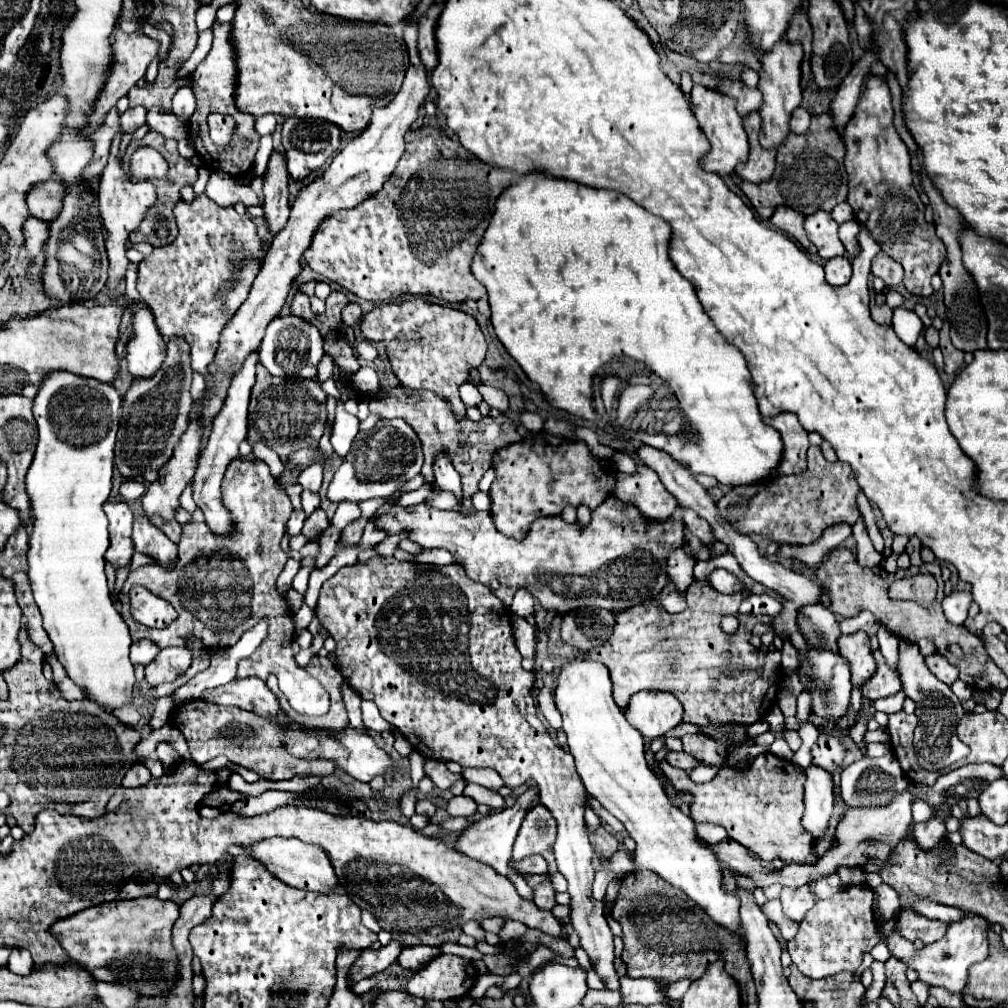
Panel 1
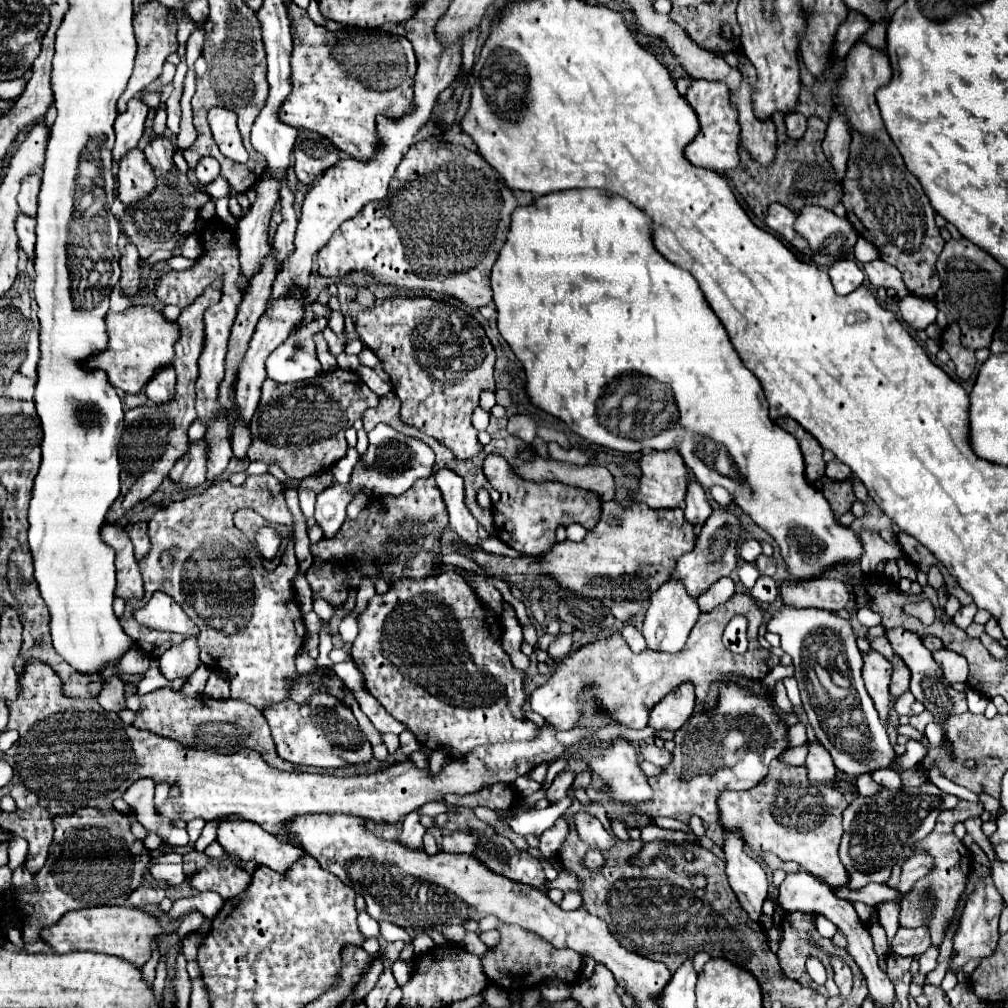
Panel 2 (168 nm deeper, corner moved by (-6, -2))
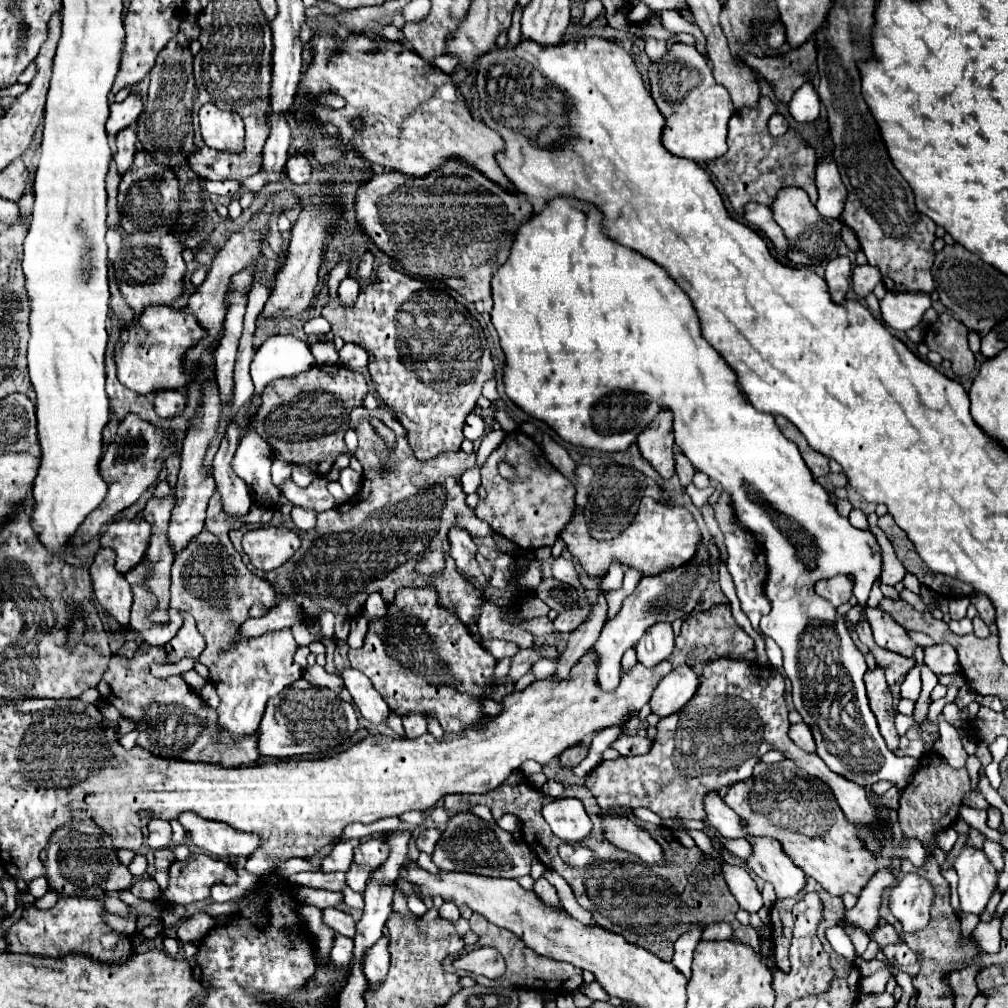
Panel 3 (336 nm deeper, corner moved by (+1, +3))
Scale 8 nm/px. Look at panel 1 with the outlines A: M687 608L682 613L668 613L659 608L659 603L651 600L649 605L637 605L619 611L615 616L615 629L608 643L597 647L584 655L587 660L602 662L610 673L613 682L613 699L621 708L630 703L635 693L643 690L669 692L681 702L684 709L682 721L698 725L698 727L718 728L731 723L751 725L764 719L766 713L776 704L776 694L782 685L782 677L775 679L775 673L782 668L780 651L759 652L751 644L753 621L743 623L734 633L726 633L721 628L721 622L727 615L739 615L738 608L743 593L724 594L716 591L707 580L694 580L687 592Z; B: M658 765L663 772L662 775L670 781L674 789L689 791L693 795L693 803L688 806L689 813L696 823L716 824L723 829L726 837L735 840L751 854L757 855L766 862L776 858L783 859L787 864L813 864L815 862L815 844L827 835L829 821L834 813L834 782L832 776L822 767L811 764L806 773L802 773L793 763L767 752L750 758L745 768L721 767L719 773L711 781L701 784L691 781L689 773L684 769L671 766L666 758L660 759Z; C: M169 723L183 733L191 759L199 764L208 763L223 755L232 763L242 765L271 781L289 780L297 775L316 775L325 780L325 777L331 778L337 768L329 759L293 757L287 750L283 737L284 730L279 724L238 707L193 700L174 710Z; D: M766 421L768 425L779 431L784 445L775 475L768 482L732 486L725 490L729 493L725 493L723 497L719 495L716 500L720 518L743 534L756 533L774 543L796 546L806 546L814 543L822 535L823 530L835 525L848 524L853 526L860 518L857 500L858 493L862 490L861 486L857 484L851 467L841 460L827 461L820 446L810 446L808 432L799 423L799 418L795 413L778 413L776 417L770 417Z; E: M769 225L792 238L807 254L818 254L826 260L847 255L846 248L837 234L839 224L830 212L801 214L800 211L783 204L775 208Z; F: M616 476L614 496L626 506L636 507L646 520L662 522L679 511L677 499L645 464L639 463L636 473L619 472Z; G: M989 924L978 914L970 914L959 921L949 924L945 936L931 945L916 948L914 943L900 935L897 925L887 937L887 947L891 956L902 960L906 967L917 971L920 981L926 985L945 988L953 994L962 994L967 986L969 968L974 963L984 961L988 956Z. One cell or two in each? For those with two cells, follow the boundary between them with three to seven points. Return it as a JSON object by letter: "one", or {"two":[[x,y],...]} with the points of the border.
{"A":"one","B":{"two":[[804,773],[803,813],[800,823],[813,838],[814,844]]},"C":"one","D":{"two":[[809,445],[805,454],[806,467],[804,470],[790,475],[775,475]]},"E":{"two":[[806,214],[803,228],[806,236],[818,253]]},"F":"one","G":"one"}

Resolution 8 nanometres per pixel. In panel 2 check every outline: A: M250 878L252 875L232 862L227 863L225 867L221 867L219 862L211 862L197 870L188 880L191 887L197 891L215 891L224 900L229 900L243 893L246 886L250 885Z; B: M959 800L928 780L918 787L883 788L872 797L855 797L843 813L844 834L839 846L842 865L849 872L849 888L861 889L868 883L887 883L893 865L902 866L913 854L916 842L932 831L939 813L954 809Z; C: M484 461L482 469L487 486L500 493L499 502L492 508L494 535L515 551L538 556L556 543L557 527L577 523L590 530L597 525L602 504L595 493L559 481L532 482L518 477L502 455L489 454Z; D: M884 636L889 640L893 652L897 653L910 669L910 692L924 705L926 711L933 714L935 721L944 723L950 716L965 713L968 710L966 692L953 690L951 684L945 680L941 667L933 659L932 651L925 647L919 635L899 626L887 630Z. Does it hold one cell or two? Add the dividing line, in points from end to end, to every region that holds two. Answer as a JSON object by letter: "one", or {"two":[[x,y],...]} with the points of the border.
{"A":"one","B":"one","C":"one","D":"one"}

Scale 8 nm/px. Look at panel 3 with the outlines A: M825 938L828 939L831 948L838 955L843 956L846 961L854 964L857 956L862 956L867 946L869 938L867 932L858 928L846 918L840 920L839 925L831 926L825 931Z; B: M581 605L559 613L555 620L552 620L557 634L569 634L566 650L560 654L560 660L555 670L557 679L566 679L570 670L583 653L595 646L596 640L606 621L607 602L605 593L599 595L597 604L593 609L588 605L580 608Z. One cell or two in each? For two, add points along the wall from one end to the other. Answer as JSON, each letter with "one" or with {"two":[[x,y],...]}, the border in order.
{"A":{"two":[[838,926],[849,938],[857,955]]},"B":{"two":[[591,609],[584,621],[568,633]]}}

